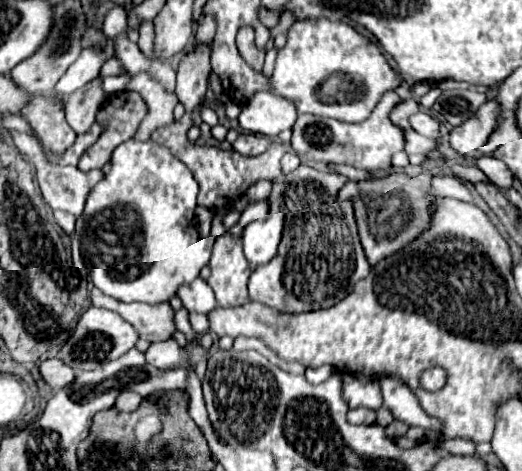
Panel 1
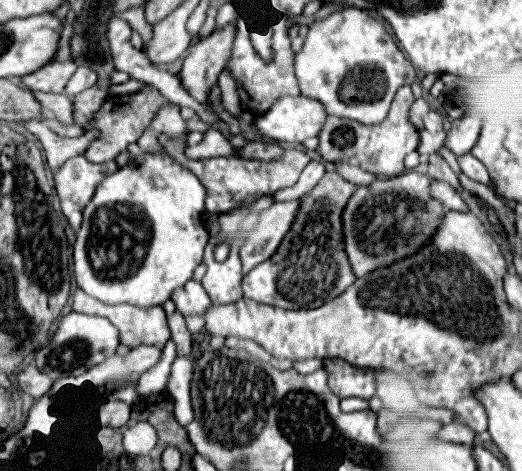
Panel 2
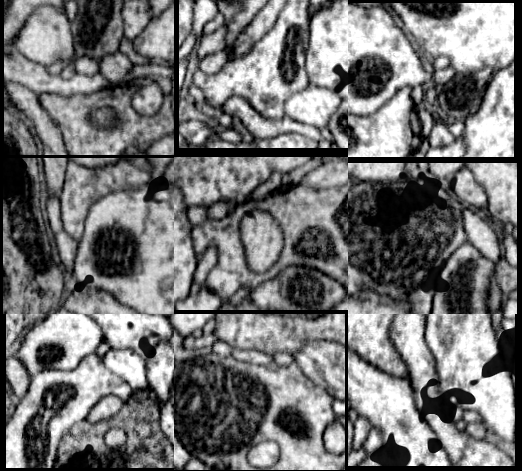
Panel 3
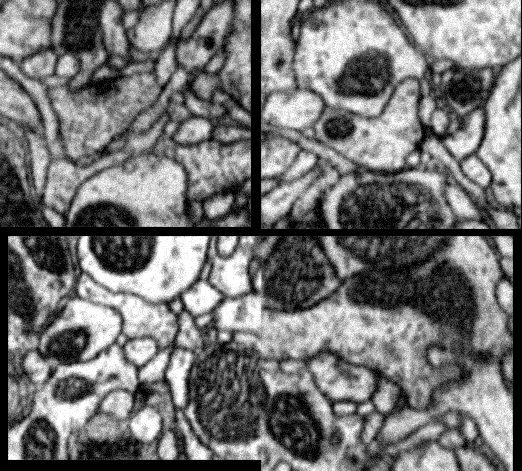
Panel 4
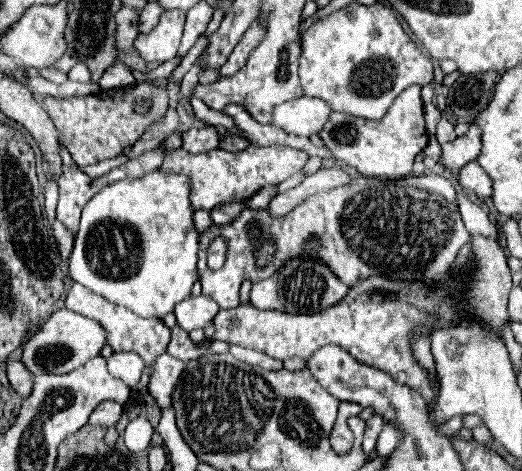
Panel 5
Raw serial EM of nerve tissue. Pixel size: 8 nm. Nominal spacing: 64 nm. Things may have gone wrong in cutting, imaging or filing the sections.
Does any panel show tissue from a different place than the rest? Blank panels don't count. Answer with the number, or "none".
none

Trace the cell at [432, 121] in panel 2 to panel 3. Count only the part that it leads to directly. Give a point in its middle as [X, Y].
[441, 136]

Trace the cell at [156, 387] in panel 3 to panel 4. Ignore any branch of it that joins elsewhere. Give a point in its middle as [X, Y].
[182, 362]

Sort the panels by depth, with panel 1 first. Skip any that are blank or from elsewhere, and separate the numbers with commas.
1, 2, 4, 5, 3

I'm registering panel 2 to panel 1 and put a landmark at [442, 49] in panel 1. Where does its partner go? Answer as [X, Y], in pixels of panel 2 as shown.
[444, 43]

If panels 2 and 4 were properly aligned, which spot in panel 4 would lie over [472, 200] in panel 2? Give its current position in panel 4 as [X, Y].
[471, 202]

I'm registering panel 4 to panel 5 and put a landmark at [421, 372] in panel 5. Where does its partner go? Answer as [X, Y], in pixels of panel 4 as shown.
[412, 372]

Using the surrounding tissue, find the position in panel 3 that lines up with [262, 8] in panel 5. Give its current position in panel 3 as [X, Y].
[267, 0]

